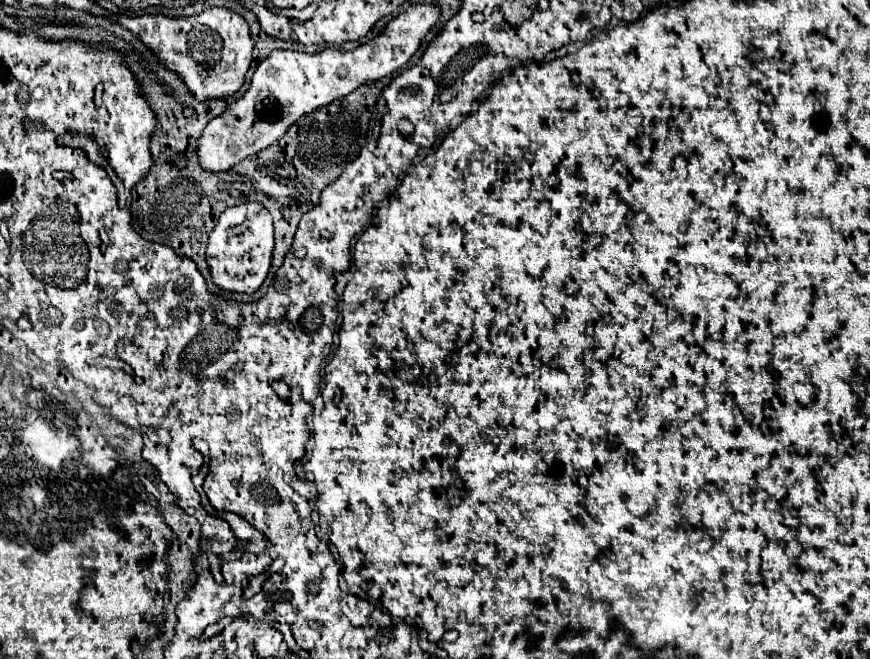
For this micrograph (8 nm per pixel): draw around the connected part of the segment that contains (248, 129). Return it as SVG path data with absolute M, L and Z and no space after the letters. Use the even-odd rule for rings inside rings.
M435 3L409 5L401 15L387 23L387 27L371 41L351 51L325 49L321 53L301 53L289 49L275 49L265 57L251 87L241 99L231 103L219 117L209 121L199 139L199 163L209 171L225 171L235 163L259 153L287 133L287 129L303 115L321 105L351 93L367 81L379 81L407 65L407 61L421 47L421 41L439 21L441 7ZM321 67L321 69L319 69Z

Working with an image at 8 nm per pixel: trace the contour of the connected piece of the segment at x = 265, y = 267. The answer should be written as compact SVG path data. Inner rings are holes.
M241 203L225 209L209 235L207 263L213 281L225 291L253 293L267 277L273 253L273 217L261 203Z

